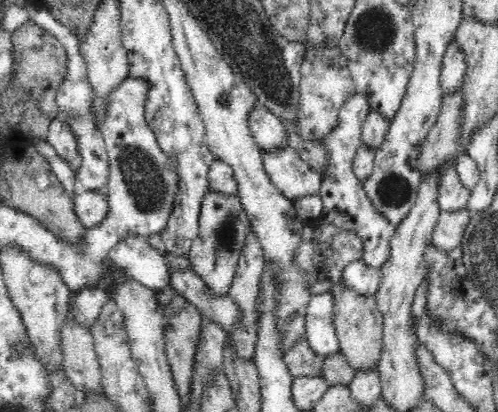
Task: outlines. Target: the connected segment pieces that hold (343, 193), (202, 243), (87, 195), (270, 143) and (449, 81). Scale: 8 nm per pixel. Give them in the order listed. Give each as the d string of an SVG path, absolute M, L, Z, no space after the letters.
M356 93L342 105L338 125L322 138L322 143L328 149L328 168L324 172L319 196L323 201L322 222L336 225L338 230L346 229L358 234L358 238L362 239L362 248L364 249L362 260L380 270L390 256L390 241L395 226L390 224L386 217L376 212L364 191L364 182L358 179L353 171L353 160L362 143L361 129L370 112L370 103L368 103L366 94Z
M212 190L206 192L199 216L199 233L192 243L188 257L192 270L206 283L214 295L229 294L238 259L250 231L252 231L251 220L237 195L227 196Z
M86 190L82 194L73 195L74 211L82 225L86 228L102 224L108 214L108 198L106 191L92 192Z
M258 104L250 112L250 131L261 151L271 151L289 144L286 127L274 114Z
M452 39L448 43L448 49L441 68L441 86L444 94L456 92L463 86L465 72L467 71L466 56L461 52L458 43Z

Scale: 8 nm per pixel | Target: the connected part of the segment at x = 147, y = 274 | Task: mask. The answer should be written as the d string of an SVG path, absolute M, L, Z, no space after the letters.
M123 237L108 254L106 266L112 264L126 269L128 279L136 279L154 291L166 290L171 285L165 255L150 246L147 237Z

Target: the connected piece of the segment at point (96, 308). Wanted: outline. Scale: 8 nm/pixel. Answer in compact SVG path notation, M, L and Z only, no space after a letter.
M84 287L73 295L72 305L74 306L74 317L78 323L92 328L97 321L102 307L108 299L112 298L109 291L104 291L104 287Z

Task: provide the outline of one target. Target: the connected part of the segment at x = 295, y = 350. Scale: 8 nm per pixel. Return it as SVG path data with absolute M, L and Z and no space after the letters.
M300 338L284 354L284 360L293 378L297 376L318 376L323 365L322 357L319 357L306 338Z

